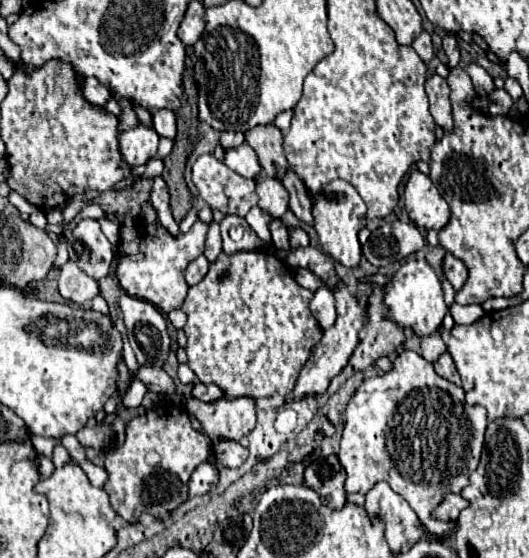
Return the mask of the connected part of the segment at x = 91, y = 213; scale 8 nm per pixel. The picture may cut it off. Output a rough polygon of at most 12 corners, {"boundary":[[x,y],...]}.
{"boundary":[[100,204],[84,207],[70,222],[73,229],[84,218],[106,219]]}

